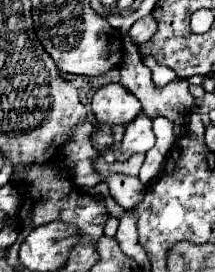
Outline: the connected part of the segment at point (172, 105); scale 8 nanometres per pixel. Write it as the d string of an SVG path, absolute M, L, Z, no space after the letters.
M124 36L124 60L120 64L120 74L122 74L122 86L126 90L130 90L142 104L144 108L144 114L148 114L150 118L158 118L158 116L164 116L164 118L172 118L176 120L180 114L188 114L192 110L192 104L194 104L194 98L192 94L188 92L188 80L174 80L170 82L168 86L164 88L156 88L154 82L152 82L152 76L150 76L150 68L142 64L140 60L140 54L138 54L138 48L132 44L132 40L128 36Z

